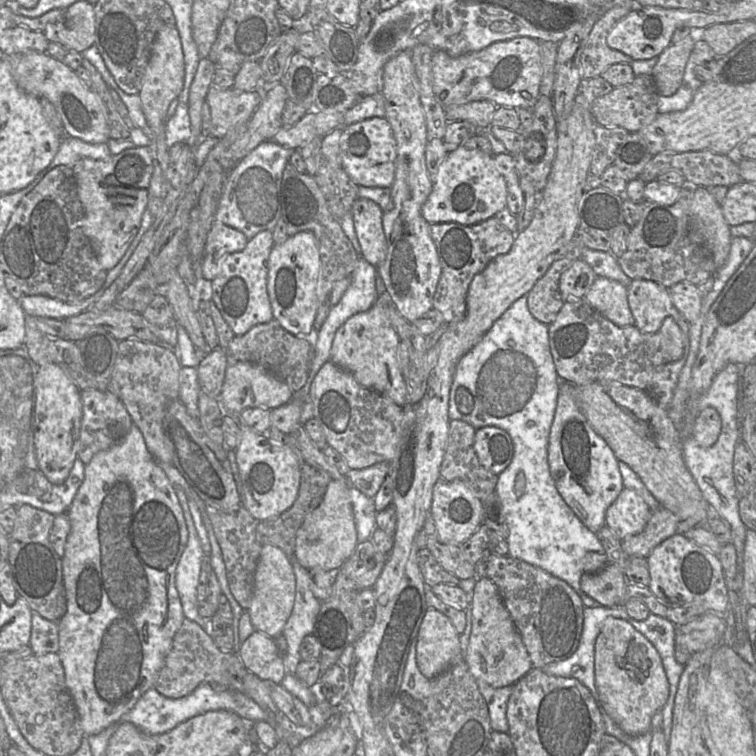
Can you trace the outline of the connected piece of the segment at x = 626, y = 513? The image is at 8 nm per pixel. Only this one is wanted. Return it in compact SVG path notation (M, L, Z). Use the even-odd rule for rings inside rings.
M624 487L607 509L605 525L623 540L642 532L652 512L649 505L634 490Z

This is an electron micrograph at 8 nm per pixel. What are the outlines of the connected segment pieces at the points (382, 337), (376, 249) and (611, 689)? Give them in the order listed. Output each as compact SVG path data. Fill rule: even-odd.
M385 292L378 296L371 309L353 315L338 328L332 343L330 360L349 371L363 387L404 407L407 402L407 388L399 367L400 338L391 324L387 304L394 305L389 294Z
M357 199L351 208L361 257L377 267L386 258L387 241L383 230L384 210L373 200Z
M605 619L594 646L595 685L602 707L627 734L651 732L652 718L669 697L669 683L655 647L627 621Z

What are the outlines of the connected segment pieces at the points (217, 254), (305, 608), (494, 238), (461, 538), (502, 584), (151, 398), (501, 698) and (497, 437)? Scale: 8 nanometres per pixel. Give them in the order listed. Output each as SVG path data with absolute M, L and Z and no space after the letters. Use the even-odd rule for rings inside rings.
M214 221L208 233L202 263L203 277L211 282L220 272L224 258L235 252L242 251L249 239L239 229Z
M291 557L291 563L296 580L295 599L282 634L287 645L284 657L285 670L294 674L301 661L299 654L301 642L305 636L314 634L322 602L311 591L309 570L302 567L295 557Z
M495 217L474 225L432 223L429 230L441 264L441 276L433 297L433 307L442 313L445 323L449 325L465 316L467 294L475 275L482 272L494 258L508 253L516 234Z
M440 478L433 488L430 515L435 522L442 543L461 545L481 524L482 501L463 482Z
M496 554L486 557L486 576L497 586L533 667L542 668L575 652L583 628L585 606L570 585L525 561Z
M126 339L118 342L109 382L109 390L124 404L133 425L141 431L150 454L154 459L167 464L171 464L171 454L165 443L162 421L169 403L179 398L181 367L180 361L171 349L158 343Z
M478 681L478 689L486 701L492 730L508 733L506 710L513 685L492 687L484 681Z
M496 426L476 429L474 449L480 463L497 476L509 466L514 455L510 435Z

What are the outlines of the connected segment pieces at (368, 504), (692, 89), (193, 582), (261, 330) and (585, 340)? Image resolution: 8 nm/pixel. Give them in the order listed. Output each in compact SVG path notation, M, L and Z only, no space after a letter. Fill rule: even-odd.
M349 485L357 540L360 542L370 539L376 525L376 507L374 497L368 497L356 487Z
M690 54L682 79L682 83L678 90L669 96L660 96L658 99L658 113L666 114L685 110L691 103L696 91L702 83L694 74L696 66L696 54Z
M176 489L176 495L183 510L189 537L176 568L175 584L185 618L197 623L211 635L208 621L198 613L198 601L196 596L202 562L205 555L194 526L187 496L182 489Z
M274 318L270 322L252 327L243 335L235 335L225 352L229 365L239 362L259 364L285 382L294 393L301 391L305 386L312 360L312 346L306 337L288 332Z
M585 298L565 300L555 320L548 325L548 329L550 350L559 379L564 383L570 383L572 385L586 385L598 381L616 381L638 389L647 389L652 384L654 377L665 364L677 360L683 354L682 332L679 325L676 324L672 317L665 318L660 329L655 333L644 333L634 325L621 327L614 324L612 321L600 314L597 310L592 308L591 305L585 300Z

